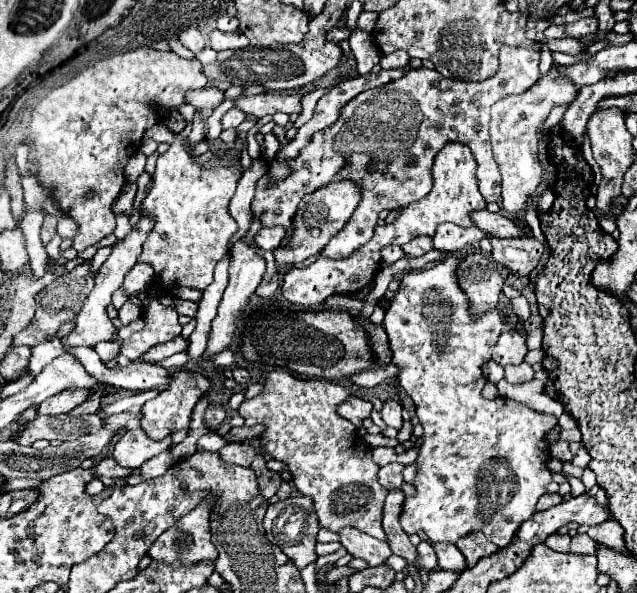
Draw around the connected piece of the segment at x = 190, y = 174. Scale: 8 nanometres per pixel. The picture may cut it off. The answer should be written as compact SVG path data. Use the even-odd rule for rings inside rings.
M192 122L186 124L184 130L176 134L170 150L160 154L152 176L154 188L144 198L144 212L152 216L156 224L138 260L154 266L154 290L158 294L170 292L176 286L204 290L212 282L216 262L228 256L228 242L238 230L238 224L228 214L228 204L242 176L242 168L240 164L232 168L216 166L212 170L198 166L184 150L184 138L190 134Z

